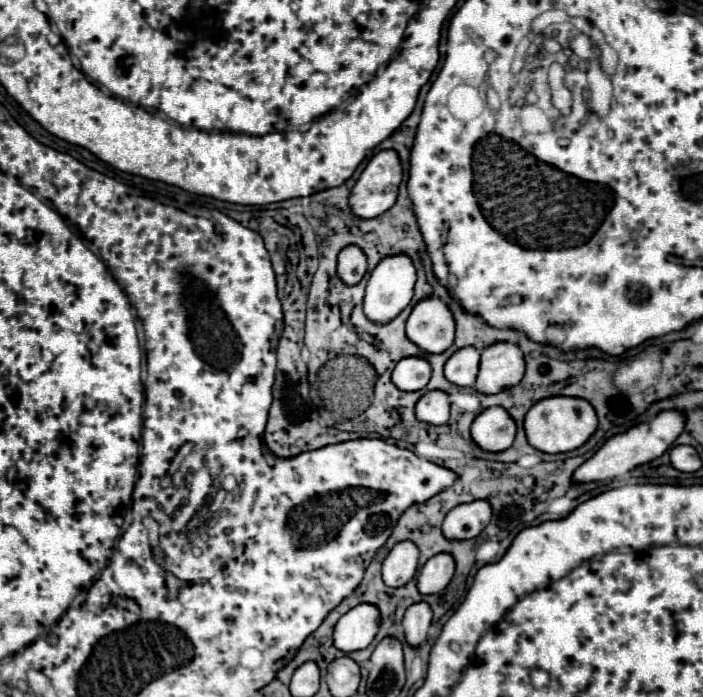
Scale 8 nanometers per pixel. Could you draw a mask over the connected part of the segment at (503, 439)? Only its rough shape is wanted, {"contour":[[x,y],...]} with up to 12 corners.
{"contour":[[502,406],[482,410],[472,440],[490,452],[512,446],[516,424]]}

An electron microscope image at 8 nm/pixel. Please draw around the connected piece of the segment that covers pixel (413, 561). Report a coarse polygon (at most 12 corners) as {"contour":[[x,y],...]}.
{"contour":[[398,542],[382,564],[382,580],[404,586],[416,574],[420,550]]}

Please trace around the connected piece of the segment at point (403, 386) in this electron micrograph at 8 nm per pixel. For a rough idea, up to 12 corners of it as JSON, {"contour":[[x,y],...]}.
{"contour":[[420,356],[396,364],[392,382],[404,392],[422,390],[432,368]]}

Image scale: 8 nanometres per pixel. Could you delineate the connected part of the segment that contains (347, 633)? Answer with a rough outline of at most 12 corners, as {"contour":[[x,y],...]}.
{"contour":[[374,604],[348,610],[334,628],[342,652],[366,648],[380,626]]}

